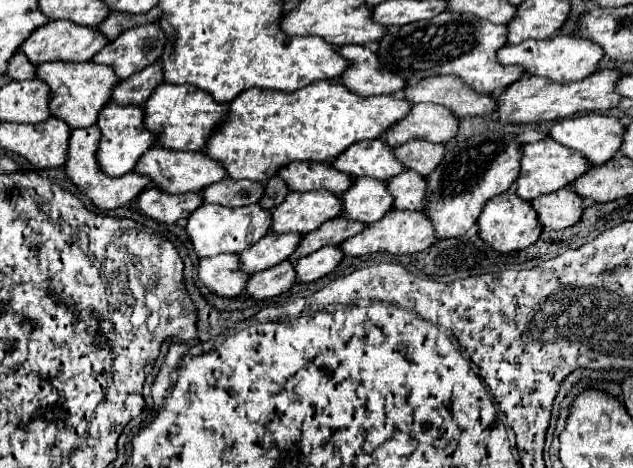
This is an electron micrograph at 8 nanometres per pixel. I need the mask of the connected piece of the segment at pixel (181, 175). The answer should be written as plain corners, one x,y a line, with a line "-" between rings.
159,146
149,148
149,150
139,158
139,162
135,164
133,172
141,174
141,176
147,176
147,178
153,182
153,186
157,186
159,190
169,192
169,194
199,192
199,190
203,190
207,184
221,182
221,180
227,176
227,172
223,172
221,164
217,164
215,160
207,158
207,156
201,154
201,152
171,152
171,150
159,148

